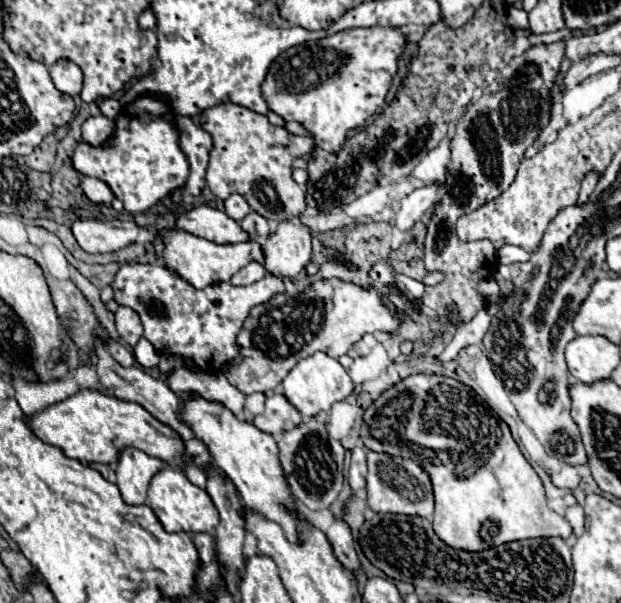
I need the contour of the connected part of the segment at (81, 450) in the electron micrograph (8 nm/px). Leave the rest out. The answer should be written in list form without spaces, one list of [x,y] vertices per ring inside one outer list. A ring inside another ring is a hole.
[[[83,389],[69,399],[43,409],[33,419],[25,417],[25,421],[41,441],[63,449],[67,457],[77,461],[109,465],[119,461],[119,453],[123,449],[135,447],[167,465],[173,465],[177,457],[183,463],[193,463],[193,457],[185,453],[183,439],[169,425],[157,421],[141,405],[135,405],[133,401],[119,401],[117,397],[105,395],[103,391]]]

